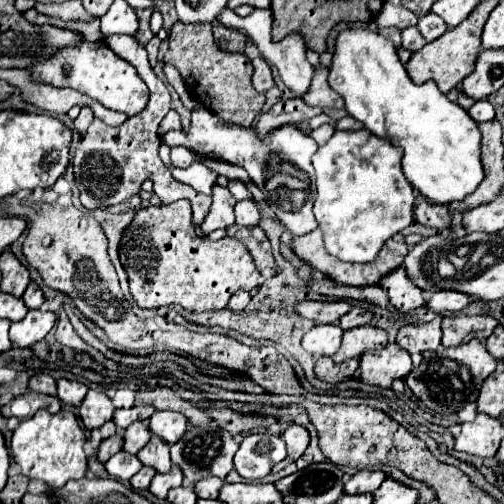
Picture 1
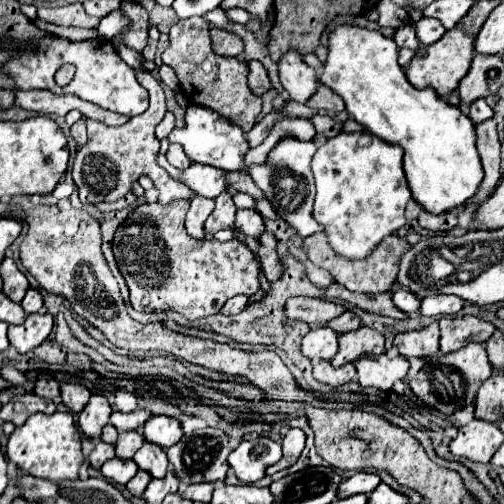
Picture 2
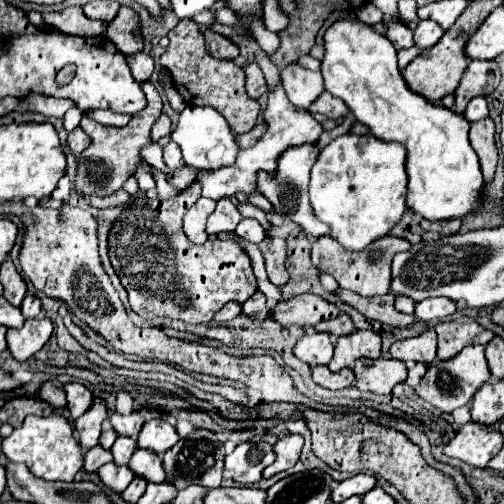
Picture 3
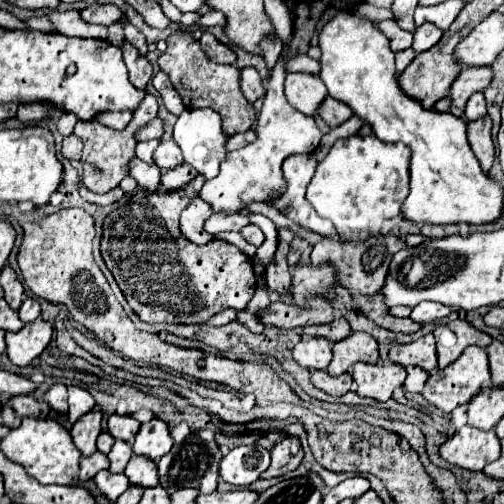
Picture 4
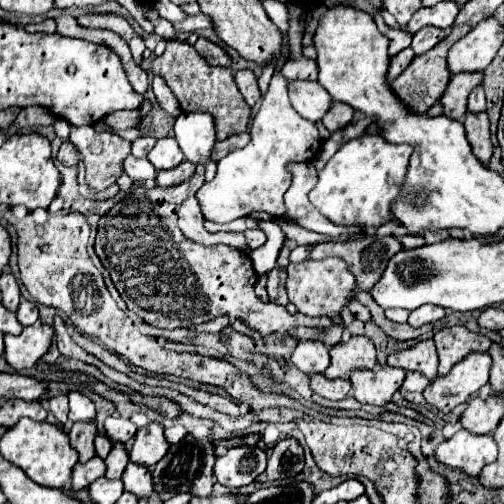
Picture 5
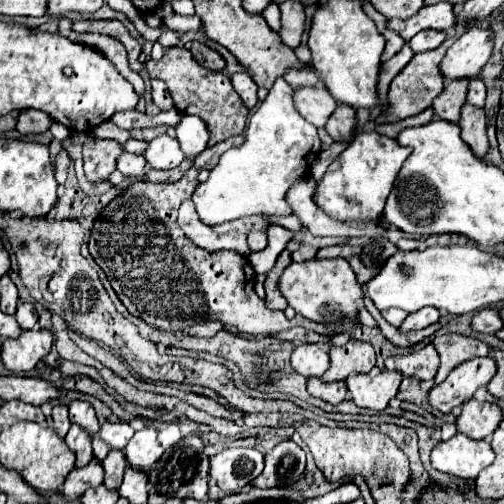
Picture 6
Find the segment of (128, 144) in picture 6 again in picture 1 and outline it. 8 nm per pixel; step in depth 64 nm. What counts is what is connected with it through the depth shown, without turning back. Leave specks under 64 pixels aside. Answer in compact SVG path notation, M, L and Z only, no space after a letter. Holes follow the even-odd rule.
M196 160L192 166L188 168L170 168L172 176L182 182L182 184L188 184L192 186L194 190L206 194L206 196L212 196L212 188L216 186L216 178L218 174L214 170L210 170L206 164L202 164L200 160Z

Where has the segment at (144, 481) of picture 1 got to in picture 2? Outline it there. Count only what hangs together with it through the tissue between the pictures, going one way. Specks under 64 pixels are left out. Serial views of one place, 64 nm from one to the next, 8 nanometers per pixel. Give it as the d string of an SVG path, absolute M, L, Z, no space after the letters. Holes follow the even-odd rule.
M138 472L138 474L136 474L136 476L126 484L126 490L128 490L132 496L140 498L140 496L144 494L148 482L150 482L150 476L148 476L146 472Z

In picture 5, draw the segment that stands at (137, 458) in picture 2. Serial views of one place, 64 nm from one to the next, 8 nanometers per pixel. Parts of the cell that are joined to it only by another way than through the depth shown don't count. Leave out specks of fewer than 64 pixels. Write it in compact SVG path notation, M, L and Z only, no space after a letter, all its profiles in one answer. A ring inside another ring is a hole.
M128 464L122 476L124 482L124 492L134 494L138 500L148 498L152 494L152 474L148 472L148 468L144 466L136 466L136 464Z

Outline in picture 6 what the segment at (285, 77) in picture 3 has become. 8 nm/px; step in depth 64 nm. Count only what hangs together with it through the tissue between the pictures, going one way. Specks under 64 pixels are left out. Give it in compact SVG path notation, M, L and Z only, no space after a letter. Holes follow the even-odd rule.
M314 86L294 90L294 106L310 124L314 124L316 128L324 128L338 102L330 96L326 88Z

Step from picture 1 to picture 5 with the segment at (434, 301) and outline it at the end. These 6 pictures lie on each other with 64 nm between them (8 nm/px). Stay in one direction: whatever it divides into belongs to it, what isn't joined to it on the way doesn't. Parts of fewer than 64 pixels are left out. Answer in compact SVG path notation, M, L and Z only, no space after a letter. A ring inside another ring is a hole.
M424 304L424 308L416 308L410 312L410 318L408 318L408 324L412 328L418 328L418 326L424 326L424 324L432 324L432 322L438 322L444 318L444 308L436 308L432 304Z

